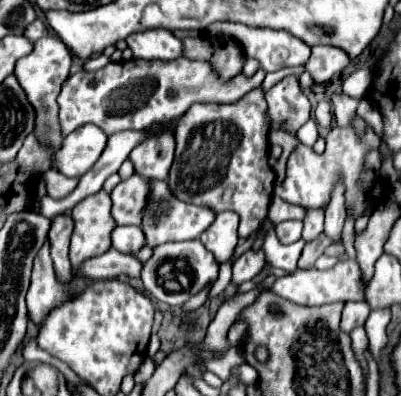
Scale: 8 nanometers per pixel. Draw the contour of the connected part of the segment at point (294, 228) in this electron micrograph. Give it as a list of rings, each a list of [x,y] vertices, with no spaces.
[[[286,220],[286,222],[280,222],[276,226],[276,234],[278,234],[278,240],[282,244],[292,244],[296,240],[300,240],[302,236],[302,222],[300,220]]]

